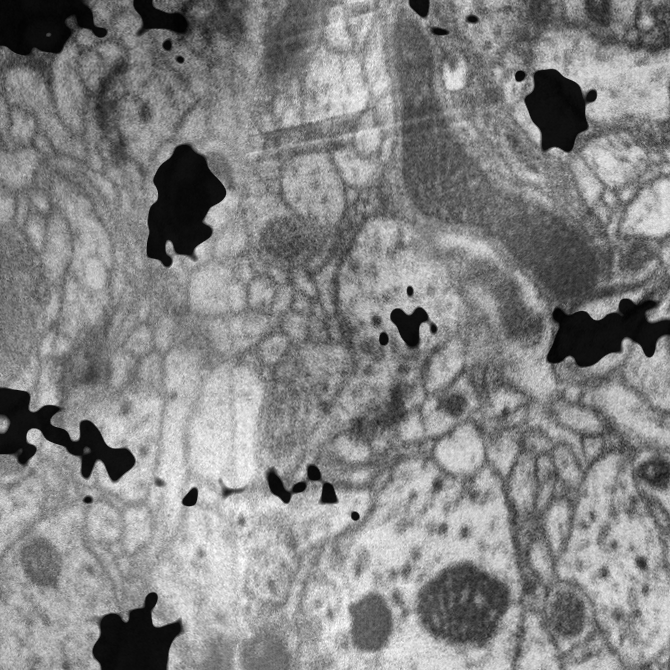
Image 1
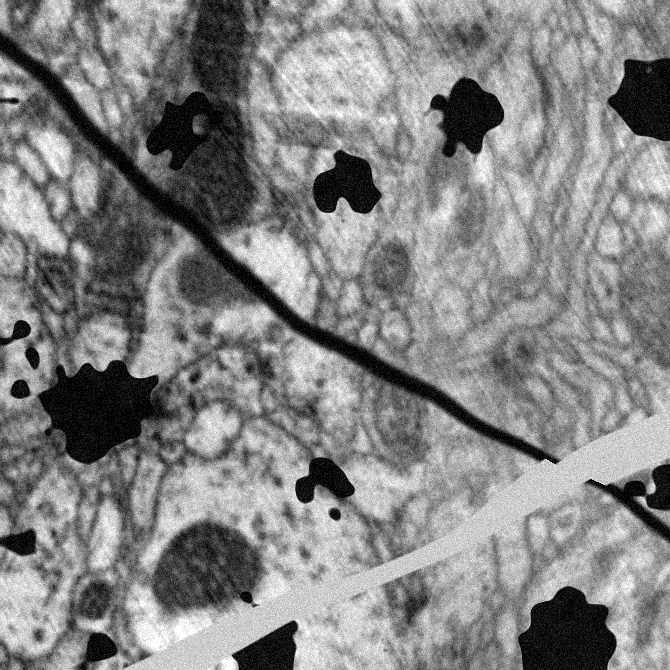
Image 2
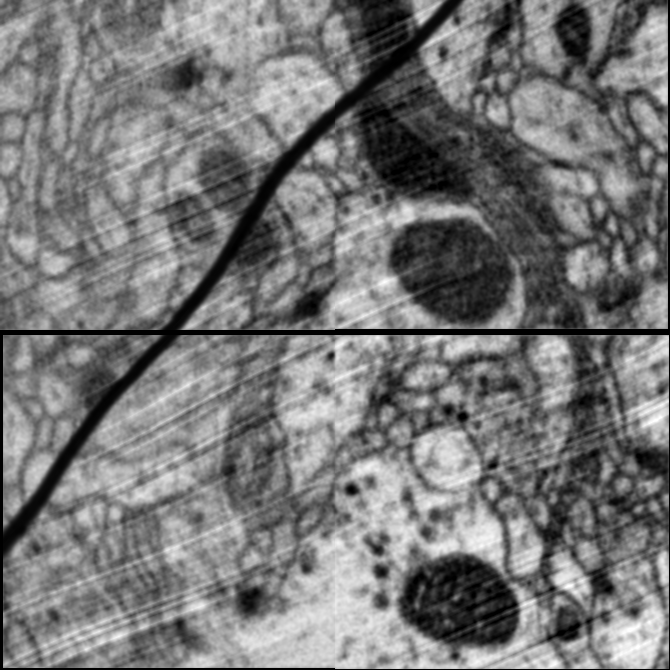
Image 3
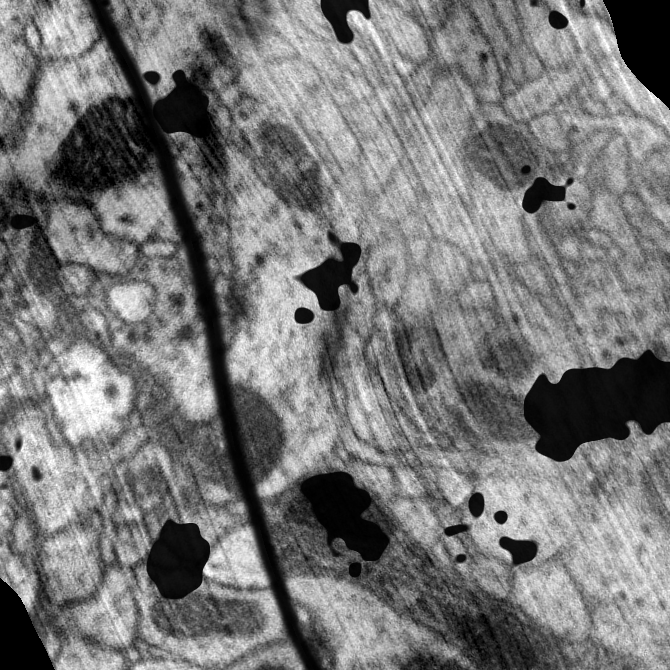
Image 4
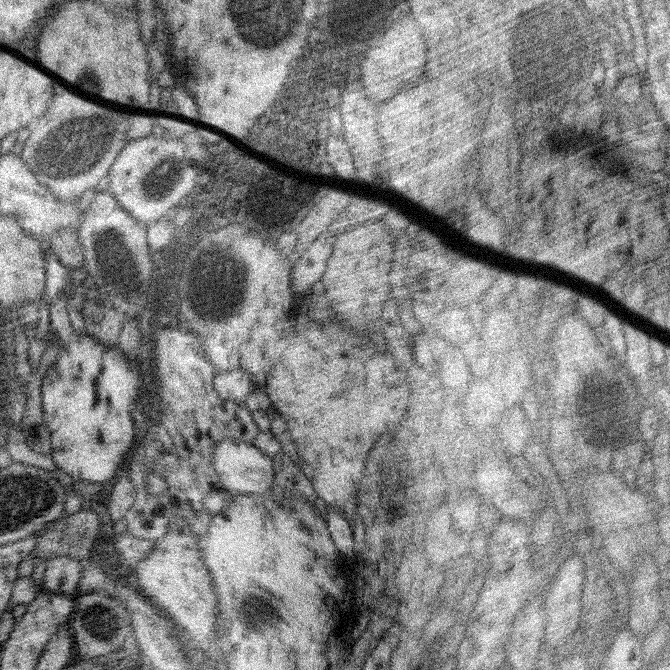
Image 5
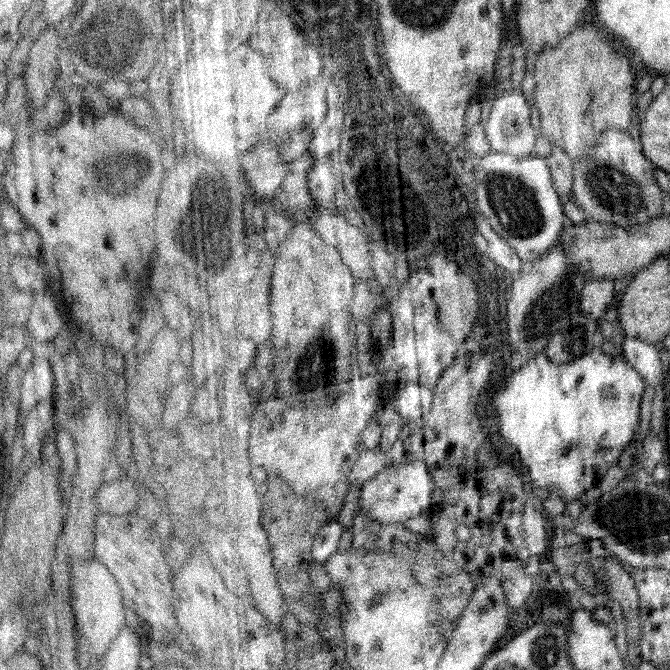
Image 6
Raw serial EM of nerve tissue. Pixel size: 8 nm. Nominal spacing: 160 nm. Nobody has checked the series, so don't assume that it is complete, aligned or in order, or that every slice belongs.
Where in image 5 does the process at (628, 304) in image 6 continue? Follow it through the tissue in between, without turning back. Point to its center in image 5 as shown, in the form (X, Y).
(21, 275)

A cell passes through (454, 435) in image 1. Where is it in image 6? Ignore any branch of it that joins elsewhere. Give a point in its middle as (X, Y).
(403, 491)

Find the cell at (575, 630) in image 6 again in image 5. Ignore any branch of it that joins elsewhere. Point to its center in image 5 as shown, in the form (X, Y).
(45, 614)

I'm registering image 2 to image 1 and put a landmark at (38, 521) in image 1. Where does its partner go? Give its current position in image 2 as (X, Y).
(621, 517)

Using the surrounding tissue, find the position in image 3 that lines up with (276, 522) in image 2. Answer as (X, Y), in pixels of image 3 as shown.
(397, 541)

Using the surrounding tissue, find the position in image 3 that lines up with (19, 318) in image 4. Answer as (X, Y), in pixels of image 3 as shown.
(604, 539)

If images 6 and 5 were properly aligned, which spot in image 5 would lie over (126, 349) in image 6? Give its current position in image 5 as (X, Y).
(551, 350)

